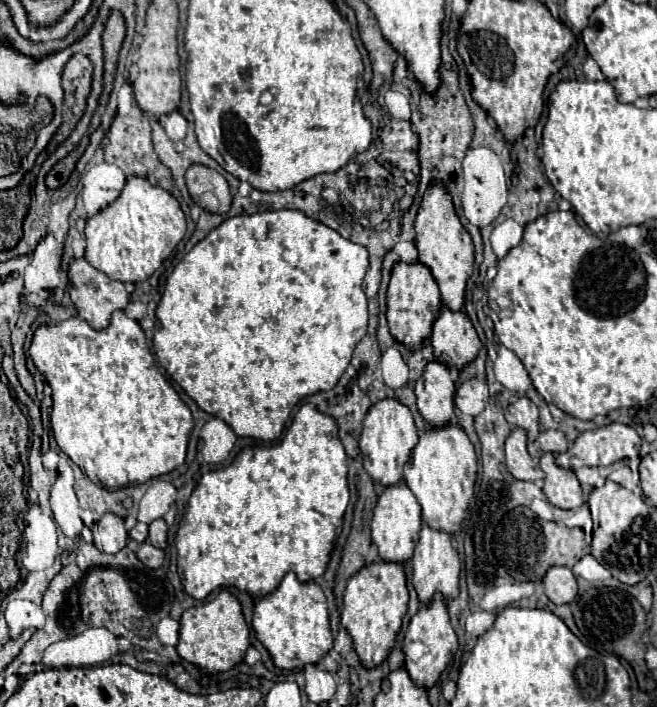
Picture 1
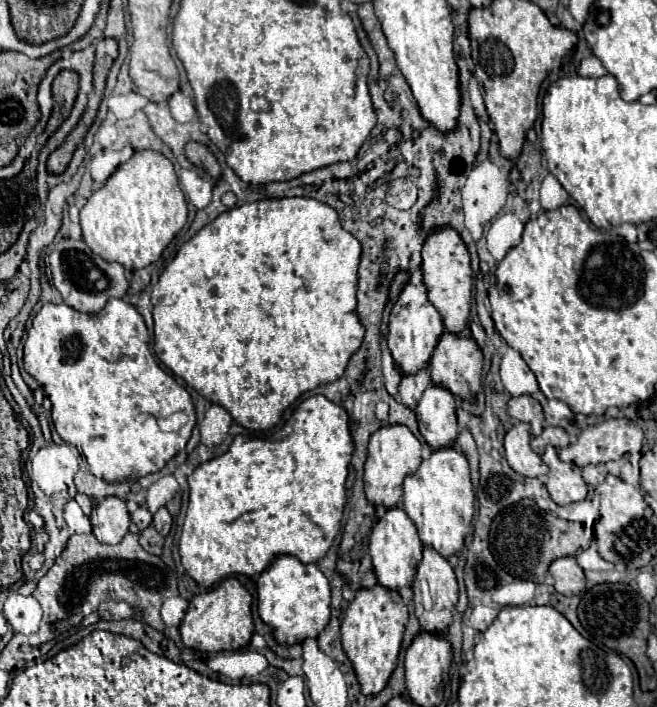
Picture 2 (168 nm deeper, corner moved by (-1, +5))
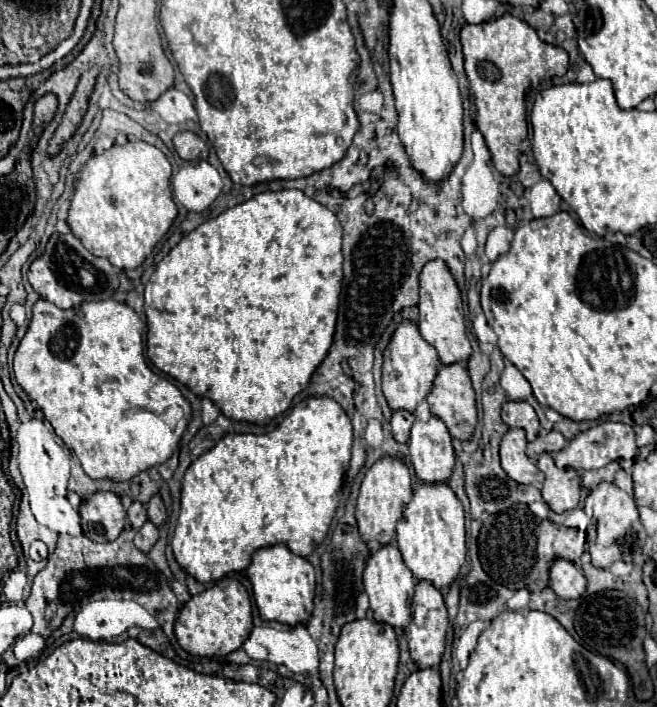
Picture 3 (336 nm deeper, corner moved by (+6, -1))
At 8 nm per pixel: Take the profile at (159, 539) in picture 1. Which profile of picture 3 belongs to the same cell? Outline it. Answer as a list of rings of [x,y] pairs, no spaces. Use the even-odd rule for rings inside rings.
[[[153,495],[151,501],[147,503],[147,517],[153,525],[163,525],[165,519],[167,519],[167,513],[165,513],[165,505],[163,505],[163,499],[159,495]]]

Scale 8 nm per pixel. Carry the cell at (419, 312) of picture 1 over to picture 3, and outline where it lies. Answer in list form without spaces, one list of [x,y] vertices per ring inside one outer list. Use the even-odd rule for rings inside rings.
[[[401,321],[391,343],[383,353],[383,395],[387,399],[389,409],[393,413],[395,411],[415,413],[417,405],[427,399],[439,367],[441,363],[439,363],[437,351],[429,343],[425,343],[417,325],[409,321]]]

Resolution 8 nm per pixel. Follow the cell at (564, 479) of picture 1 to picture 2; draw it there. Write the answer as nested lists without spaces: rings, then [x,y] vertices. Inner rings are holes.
[[[552,445],[546,447],[542,461],[548,465],[548,479],[546,479],[546,487],[550,497],[558,503],[558,505],[568,505],[574,501],[582,501],[586,499],[588,493],[588,485],[584,483],[580,469],[572,463],[564,463],[560,461],[556,449]]]

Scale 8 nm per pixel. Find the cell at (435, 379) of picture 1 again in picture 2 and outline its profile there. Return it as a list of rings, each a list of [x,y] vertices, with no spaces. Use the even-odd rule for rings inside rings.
[[[432,383],[420,397],[416,417],[420,433],[432,449],[454,445],[454,439],[458,435],[458,421],[456,397],[452,395],[452,391]]]

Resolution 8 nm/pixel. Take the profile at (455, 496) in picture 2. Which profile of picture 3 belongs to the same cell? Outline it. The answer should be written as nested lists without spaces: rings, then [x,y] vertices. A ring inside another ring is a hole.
[[[421,483],[413,491],[413,499],[405,507],[405,519],[397,525],[397,549],[415,581],[429,581],[441,593],[459,575],[465,563],[465,519],[463,505],[447,483]]]

